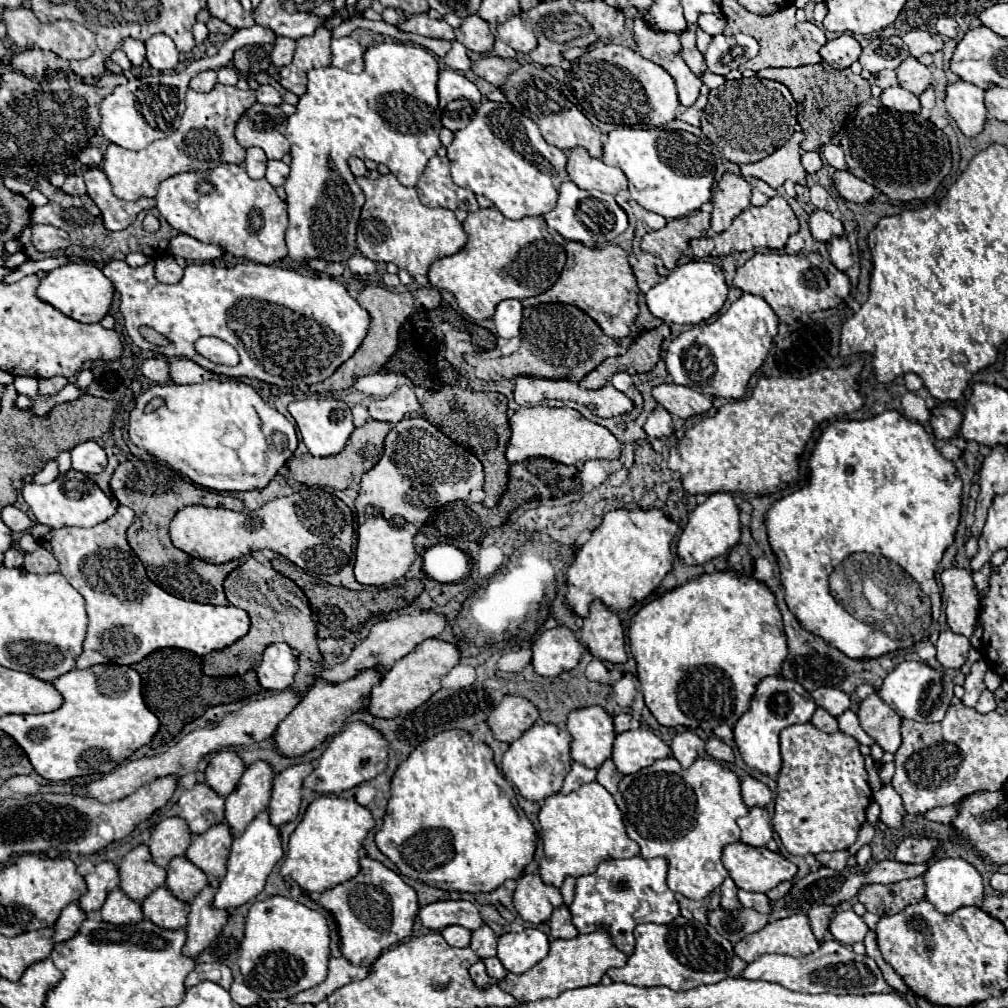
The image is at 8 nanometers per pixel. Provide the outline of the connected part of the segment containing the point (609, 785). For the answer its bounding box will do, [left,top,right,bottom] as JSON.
[597,760,621,794]

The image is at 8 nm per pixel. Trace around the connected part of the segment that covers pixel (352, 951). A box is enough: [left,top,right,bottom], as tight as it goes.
[317,856,419,966]

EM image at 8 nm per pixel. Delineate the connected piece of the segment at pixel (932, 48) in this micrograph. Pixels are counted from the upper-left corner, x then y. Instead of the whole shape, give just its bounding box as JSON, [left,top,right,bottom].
[901,30,943,58]

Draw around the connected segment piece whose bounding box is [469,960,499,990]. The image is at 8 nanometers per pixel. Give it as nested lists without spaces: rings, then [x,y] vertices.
[[[481,960],[469,968],[469,974],[471,974],[473,984],[475,984],[477,988],[481,988],[481,990],[485,990],[485,988],[489,988],[489,986],[499,986],[499,980],[495,980],[495,978],[487,976],[485,964],[483,964]]]

